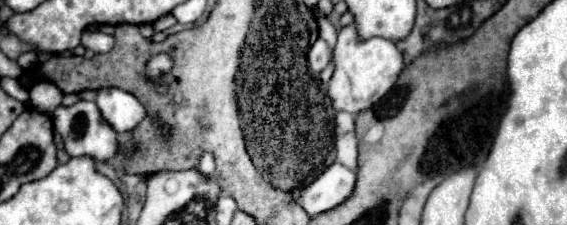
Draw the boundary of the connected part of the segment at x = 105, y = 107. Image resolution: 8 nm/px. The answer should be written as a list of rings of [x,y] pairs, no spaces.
[[[99,89],[95,103],[117,133],[131,131],[145,117],[143,105],[131,93],[121,89]]]

